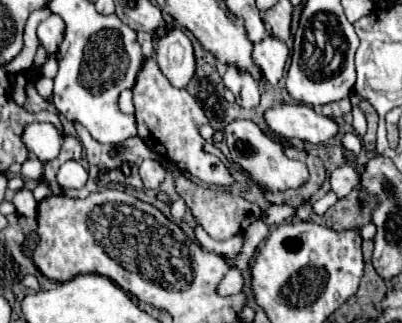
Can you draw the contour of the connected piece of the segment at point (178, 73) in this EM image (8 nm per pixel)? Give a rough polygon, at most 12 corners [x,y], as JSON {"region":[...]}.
{"region":[[183,29],[155,43],[155,61],[173,87],[195,75],[195,53]]}

